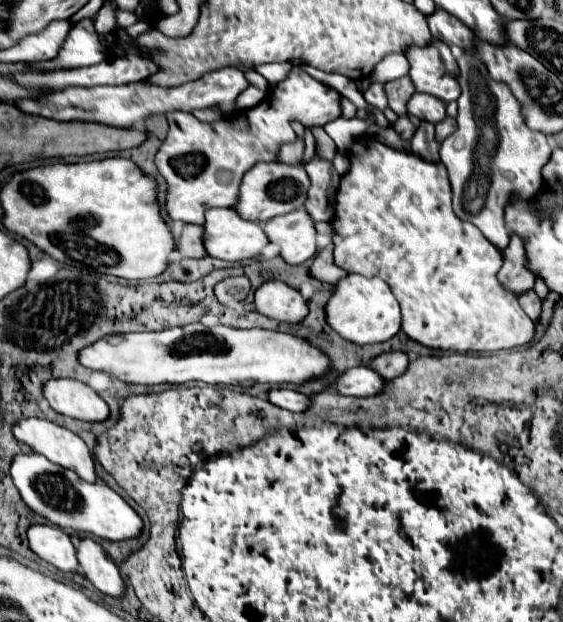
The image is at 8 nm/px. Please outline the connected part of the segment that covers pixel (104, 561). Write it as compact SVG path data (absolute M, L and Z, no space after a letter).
M82 539L76 547L78 561L84 569L84 575L94 583L98 591L110 597L122 597L126 591L124 579L120 575L118 565L108 559L108 553L92 539Z

